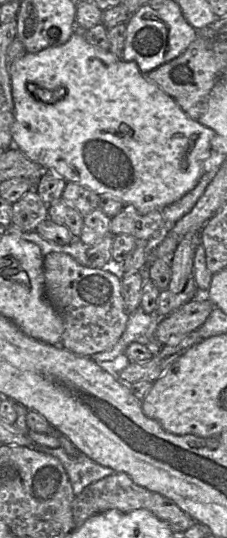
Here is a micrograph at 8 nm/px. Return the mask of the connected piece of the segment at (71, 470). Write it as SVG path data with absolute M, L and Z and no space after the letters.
M31 446L27 448L56 457L68 474L75 496L79 495L88 485L114 473L111 468L96 463L84 454L71 456L61 447Z

